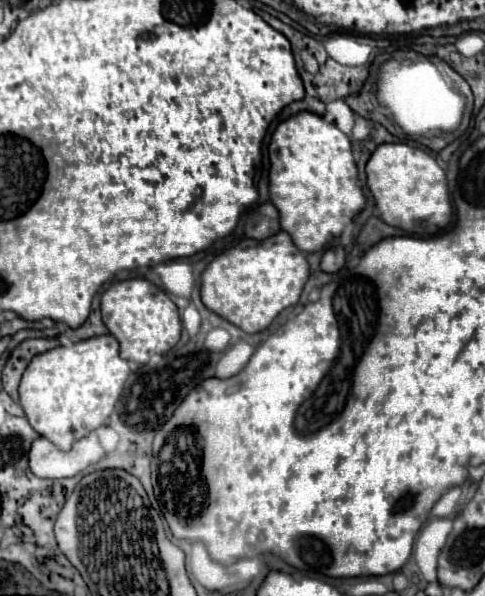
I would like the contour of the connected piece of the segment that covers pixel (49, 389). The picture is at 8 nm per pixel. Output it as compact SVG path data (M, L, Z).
M94 336L72 346L56 346L46 354L38 354L26 368L20 382L20 404L30 426L60 450L70 450L72 442L106 424L122 386L130 374L126 360L118 356L114 336Z

